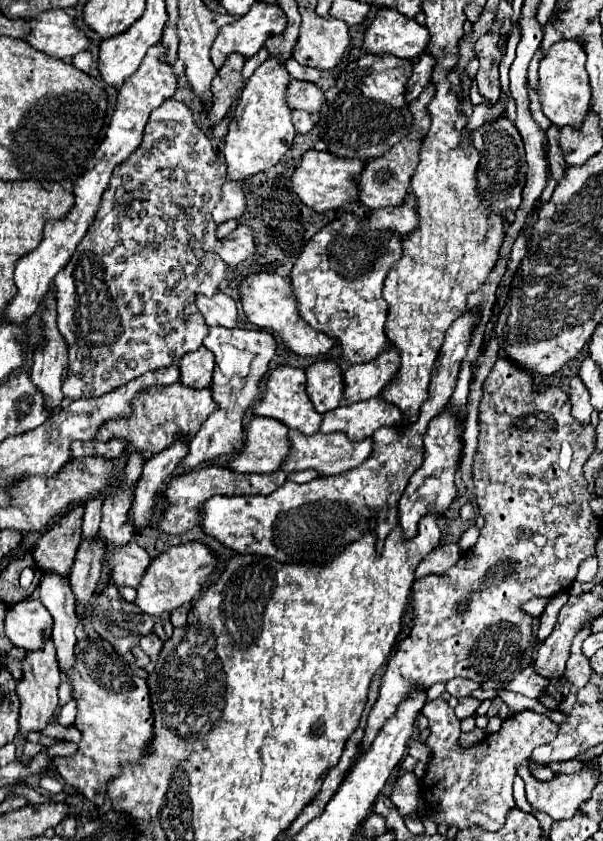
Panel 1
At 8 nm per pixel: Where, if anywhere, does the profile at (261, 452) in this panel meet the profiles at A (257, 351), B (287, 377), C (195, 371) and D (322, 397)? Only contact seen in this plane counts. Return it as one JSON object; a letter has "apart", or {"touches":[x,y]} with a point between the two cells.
{"A":{"touches":[242,443]},"B":{"touches":[273,419]},"C":"apart","D":"apart"}

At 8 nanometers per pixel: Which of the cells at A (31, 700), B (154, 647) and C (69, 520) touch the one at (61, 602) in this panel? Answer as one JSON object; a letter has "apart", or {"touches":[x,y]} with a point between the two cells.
{"A":{"touches":[56,655]},"B":"apart","C":{"touches":[55,572]}}

